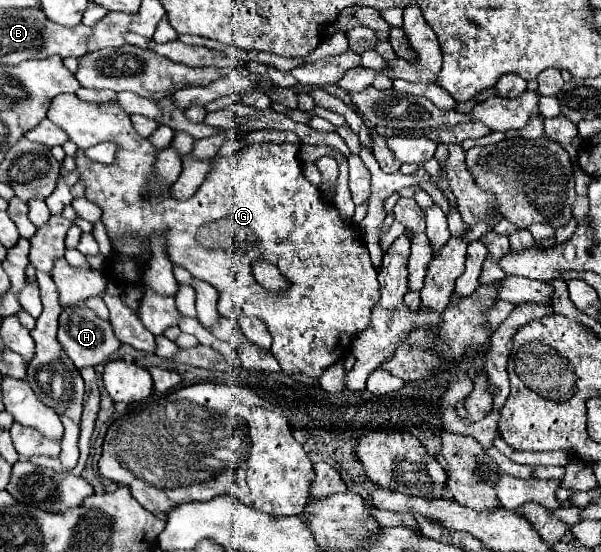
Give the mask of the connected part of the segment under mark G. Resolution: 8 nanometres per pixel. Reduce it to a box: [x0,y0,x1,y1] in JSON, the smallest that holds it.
[47,94,379,378]

